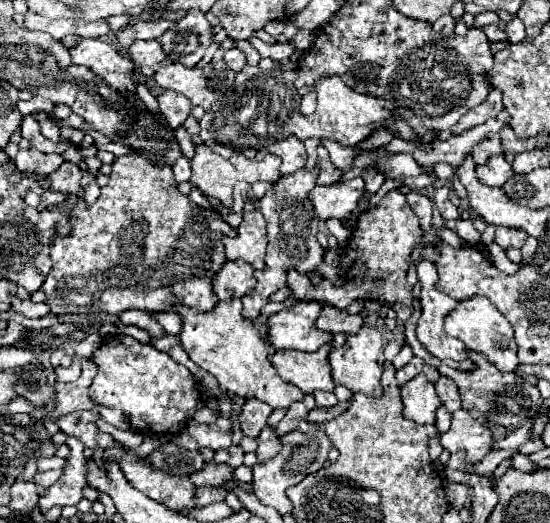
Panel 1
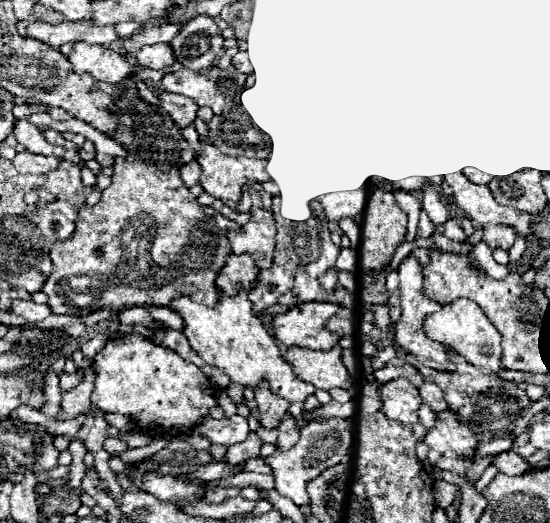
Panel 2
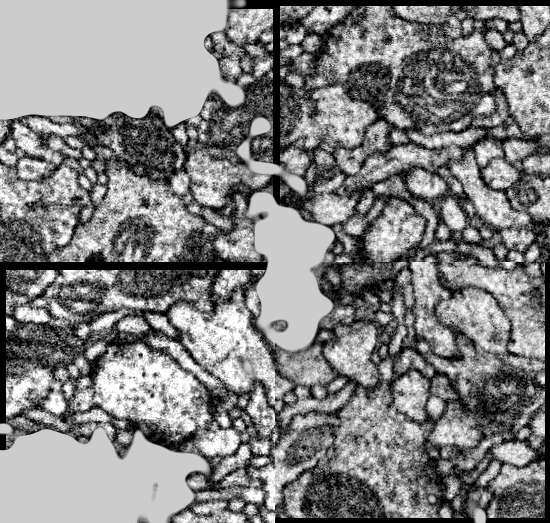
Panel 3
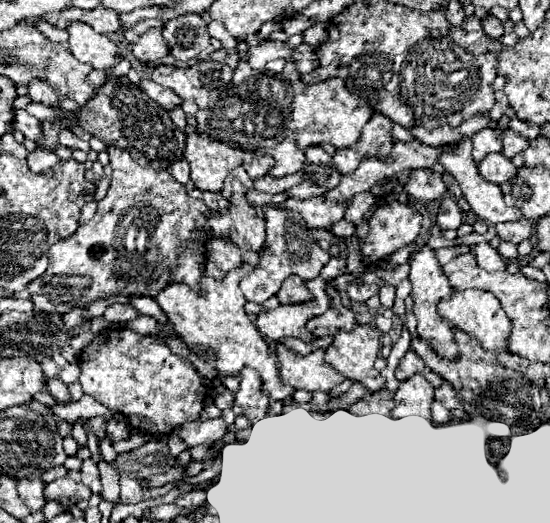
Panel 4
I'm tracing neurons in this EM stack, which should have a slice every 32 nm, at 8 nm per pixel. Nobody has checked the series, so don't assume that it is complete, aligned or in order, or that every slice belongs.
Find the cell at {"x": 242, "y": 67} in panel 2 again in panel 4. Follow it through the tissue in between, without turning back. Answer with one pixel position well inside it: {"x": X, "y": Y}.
{"x": 225, "y": 56}

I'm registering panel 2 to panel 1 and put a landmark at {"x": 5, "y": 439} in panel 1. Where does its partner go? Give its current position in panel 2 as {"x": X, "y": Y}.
{"x": 3, "y": 448}

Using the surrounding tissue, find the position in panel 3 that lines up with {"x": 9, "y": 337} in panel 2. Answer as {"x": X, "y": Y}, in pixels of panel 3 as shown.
{"x": 11, "y": 341}

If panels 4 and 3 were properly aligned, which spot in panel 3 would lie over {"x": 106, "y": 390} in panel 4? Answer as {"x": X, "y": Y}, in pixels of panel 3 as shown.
{"x": 117, "y": 399}

